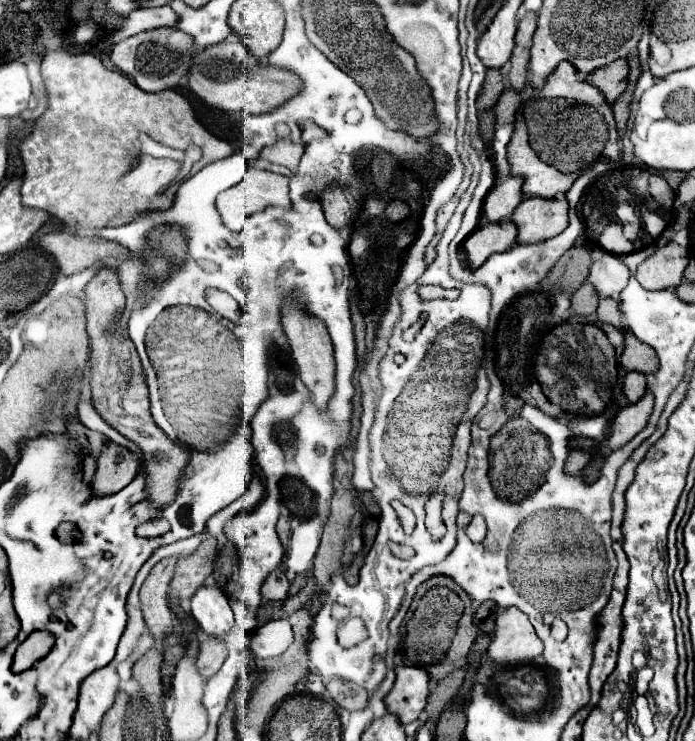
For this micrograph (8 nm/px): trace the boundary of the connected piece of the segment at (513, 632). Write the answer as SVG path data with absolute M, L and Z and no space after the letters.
M509 607L497 615L495 631L487 657L495 663L519 665L537 663L541 659L543 643L535 635L527 615L515 607Z

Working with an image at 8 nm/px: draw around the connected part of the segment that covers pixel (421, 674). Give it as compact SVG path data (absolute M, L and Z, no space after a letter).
M395 667L395 685L385 697L387 713L407 725L419 717L429 695L429 675L419 667Z

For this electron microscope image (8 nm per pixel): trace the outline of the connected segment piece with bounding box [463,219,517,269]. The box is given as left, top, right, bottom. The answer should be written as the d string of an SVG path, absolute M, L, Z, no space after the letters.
M509 219L475 229L465 239L465 245L463 245L469 269L477 269L491 253L507 251L515 243L515 235L517 235L517 229Z

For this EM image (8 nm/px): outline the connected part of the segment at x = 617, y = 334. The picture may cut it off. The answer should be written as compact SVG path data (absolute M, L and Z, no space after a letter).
M597 323L597 327L609 337L609 343L615 347L615 353L619 355L623 351L623 335L621 335L621 331L617 327L613 327L613 325L607 325L607 323Z

